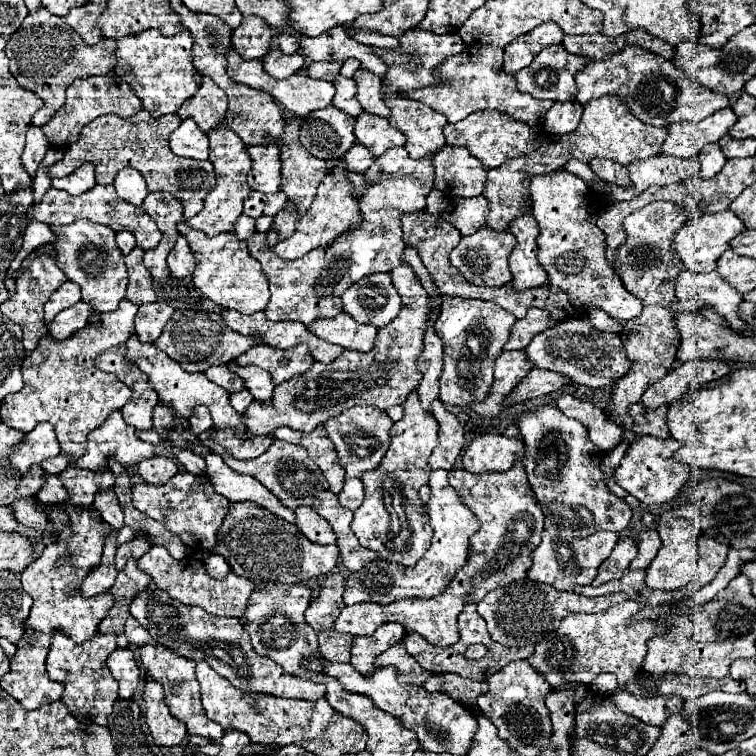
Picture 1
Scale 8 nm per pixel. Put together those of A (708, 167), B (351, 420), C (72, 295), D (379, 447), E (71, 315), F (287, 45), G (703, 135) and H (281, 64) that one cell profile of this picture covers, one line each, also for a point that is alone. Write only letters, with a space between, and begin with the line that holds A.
A
B D
C
E
F
G
H

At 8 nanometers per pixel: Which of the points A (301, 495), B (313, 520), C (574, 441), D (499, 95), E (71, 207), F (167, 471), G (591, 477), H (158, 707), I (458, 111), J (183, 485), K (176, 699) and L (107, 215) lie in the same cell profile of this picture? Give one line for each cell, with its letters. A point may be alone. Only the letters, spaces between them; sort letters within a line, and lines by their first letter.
A
B
C G
D I
E L
F
H
J
K

